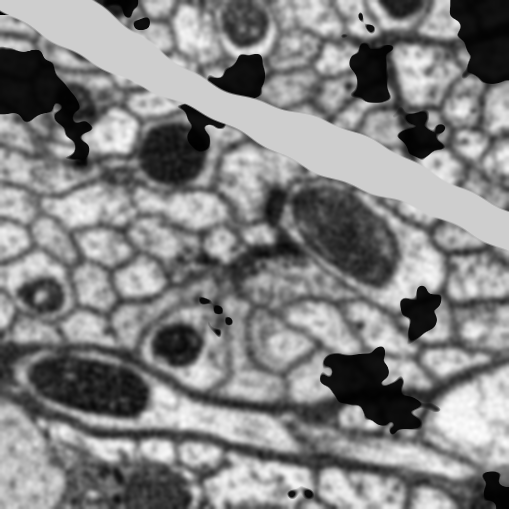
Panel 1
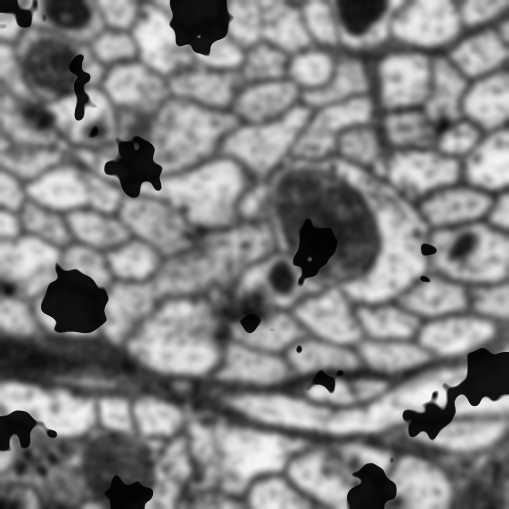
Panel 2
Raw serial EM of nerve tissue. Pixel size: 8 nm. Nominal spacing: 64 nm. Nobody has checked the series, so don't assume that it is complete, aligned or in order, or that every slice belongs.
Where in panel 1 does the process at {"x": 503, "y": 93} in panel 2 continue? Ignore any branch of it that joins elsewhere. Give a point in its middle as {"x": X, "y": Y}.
{"x": 505, "y": 104}

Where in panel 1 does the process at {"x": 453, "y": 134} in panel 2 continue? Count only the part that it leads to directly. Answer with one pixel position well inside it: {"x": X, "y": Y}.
{"x": 470, "y": 144}

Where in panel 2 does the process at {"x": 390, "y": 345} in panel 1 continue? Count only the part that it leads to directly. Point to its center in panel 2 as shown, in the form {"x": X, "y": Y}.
{"x": 389, "y": 322}

